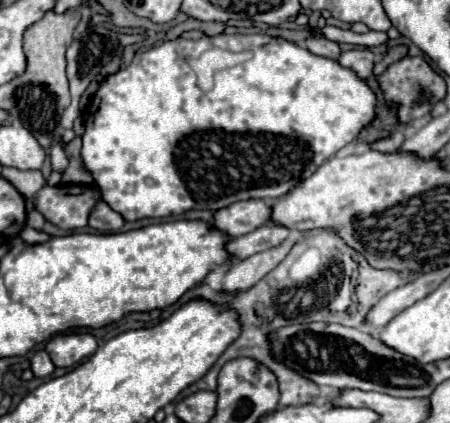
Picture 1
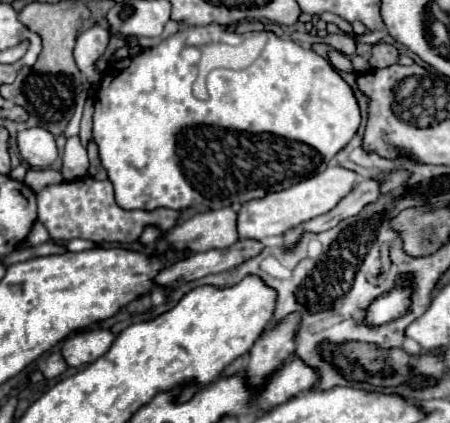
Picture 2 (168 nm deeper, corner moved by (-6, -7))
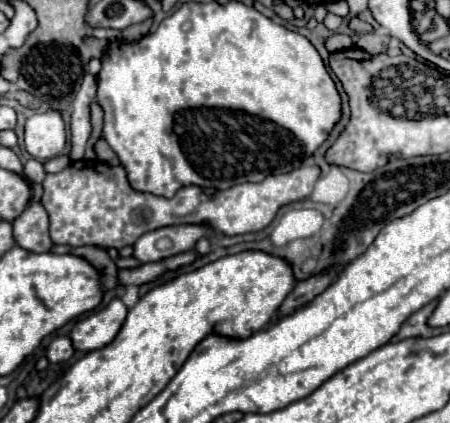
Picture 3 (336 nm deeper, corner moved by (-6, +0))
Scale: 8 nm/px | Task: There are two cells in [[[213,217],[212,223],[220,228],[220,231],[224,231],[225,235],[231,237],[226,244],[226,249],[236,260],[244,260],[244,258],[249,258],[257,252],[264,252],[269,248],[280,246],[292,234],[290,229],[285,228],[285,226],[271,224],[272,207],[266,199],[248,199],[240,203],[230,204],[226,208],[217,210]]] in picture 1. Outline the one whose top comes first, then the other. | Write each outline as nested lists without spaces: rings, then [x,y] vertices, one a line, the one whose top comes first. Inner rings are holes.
[[[248,199],[217,210],[213,224],[225,235],[239,238],[271,223],[272,207],[266,199]]]
[[[266,224],[263,228],[257,228],[239,238],[231,238],[226,244],[226,249],[234,259],[244,260],[257,252],[264,252],[269,248],[275,248],[290,238],[292,232],[289,228],[280,224]]]

